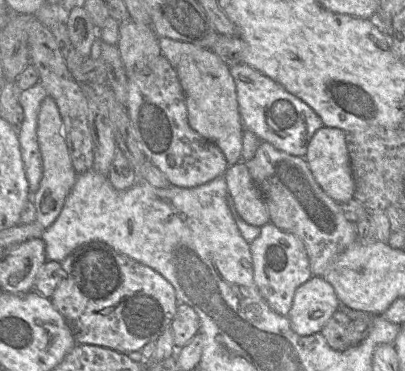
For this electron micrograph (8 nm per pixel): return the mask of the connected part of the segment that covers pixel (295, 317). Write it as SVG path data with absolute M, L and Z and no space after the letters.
M312 276L296 289L287 317L296 334L310 336L319 333L339 307L333 286L322 276Z

